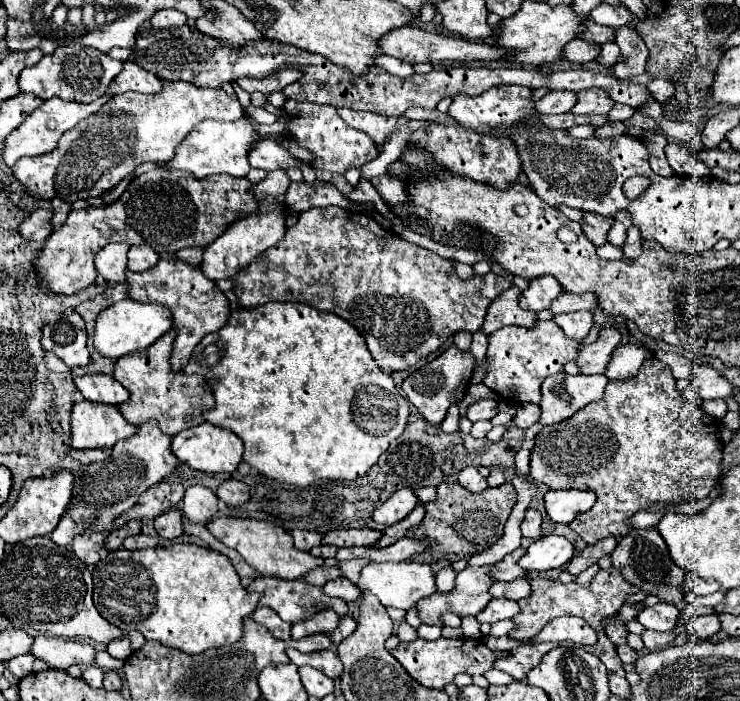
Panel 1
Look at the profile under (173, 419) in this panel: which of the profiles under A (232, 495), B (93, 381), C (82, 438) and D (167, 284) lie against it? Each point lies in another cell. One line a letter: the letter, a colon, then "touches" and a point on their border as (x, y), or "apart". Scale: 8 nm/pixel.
A: apart
B: touches (124, 388)
C: touches (126, 418)
D: touches (172, 351)

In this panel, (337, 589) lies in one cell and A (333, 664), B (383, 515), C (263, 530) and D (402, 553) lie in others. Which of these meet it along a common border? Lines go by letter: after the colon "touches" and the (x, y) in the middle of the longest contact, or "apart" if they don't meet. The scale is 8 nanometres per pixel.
A: apart
B: apart
C: apart
D: apart

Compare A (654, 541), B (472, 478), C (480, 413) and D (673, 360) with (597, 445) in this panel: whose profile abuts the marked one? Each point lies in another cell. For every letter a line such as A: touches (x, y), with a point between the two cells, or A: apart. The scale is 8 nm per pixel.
A: touches (626, 534)
B: apart
C: apart
D: touches (665, 364)

